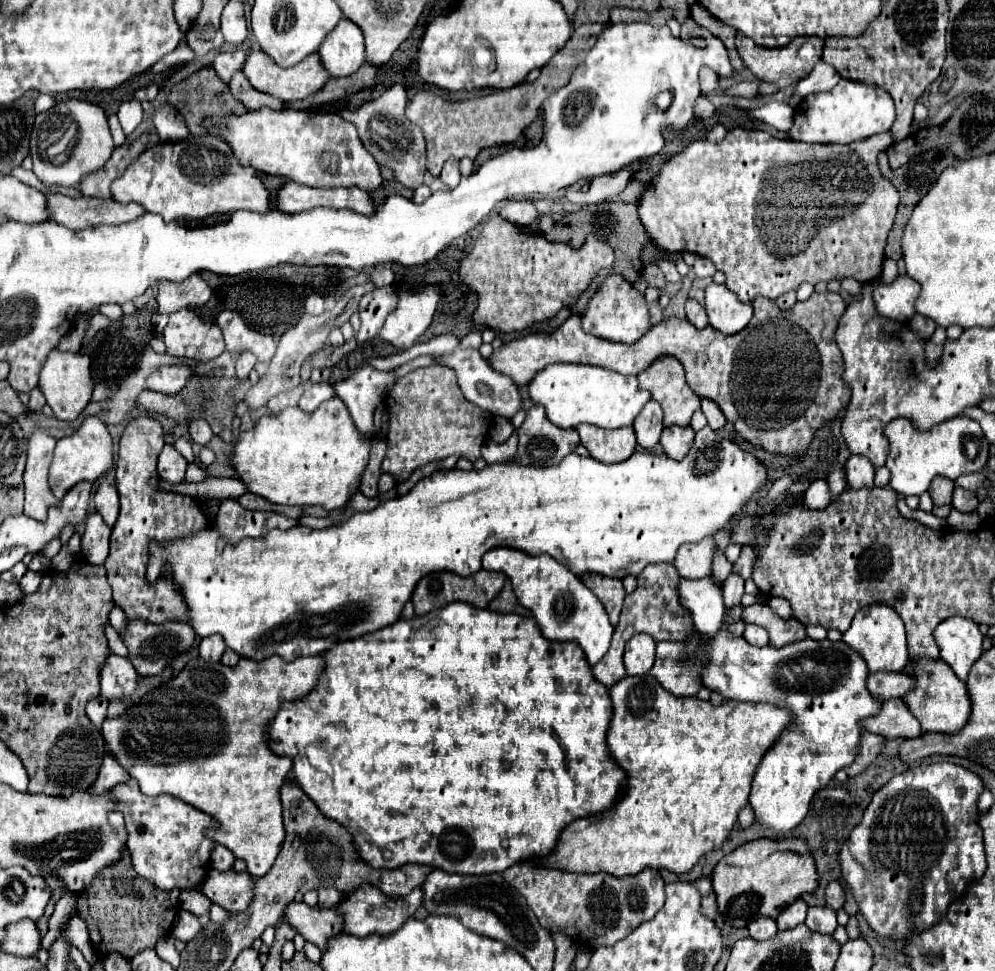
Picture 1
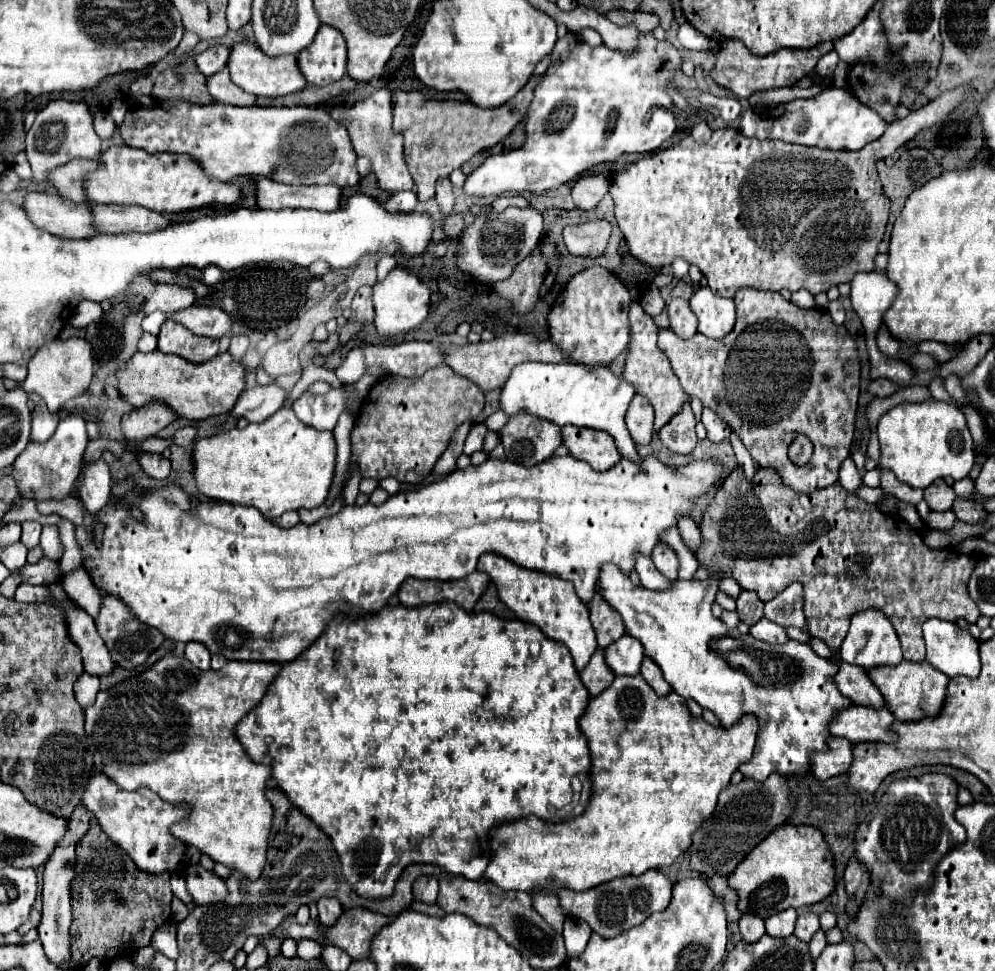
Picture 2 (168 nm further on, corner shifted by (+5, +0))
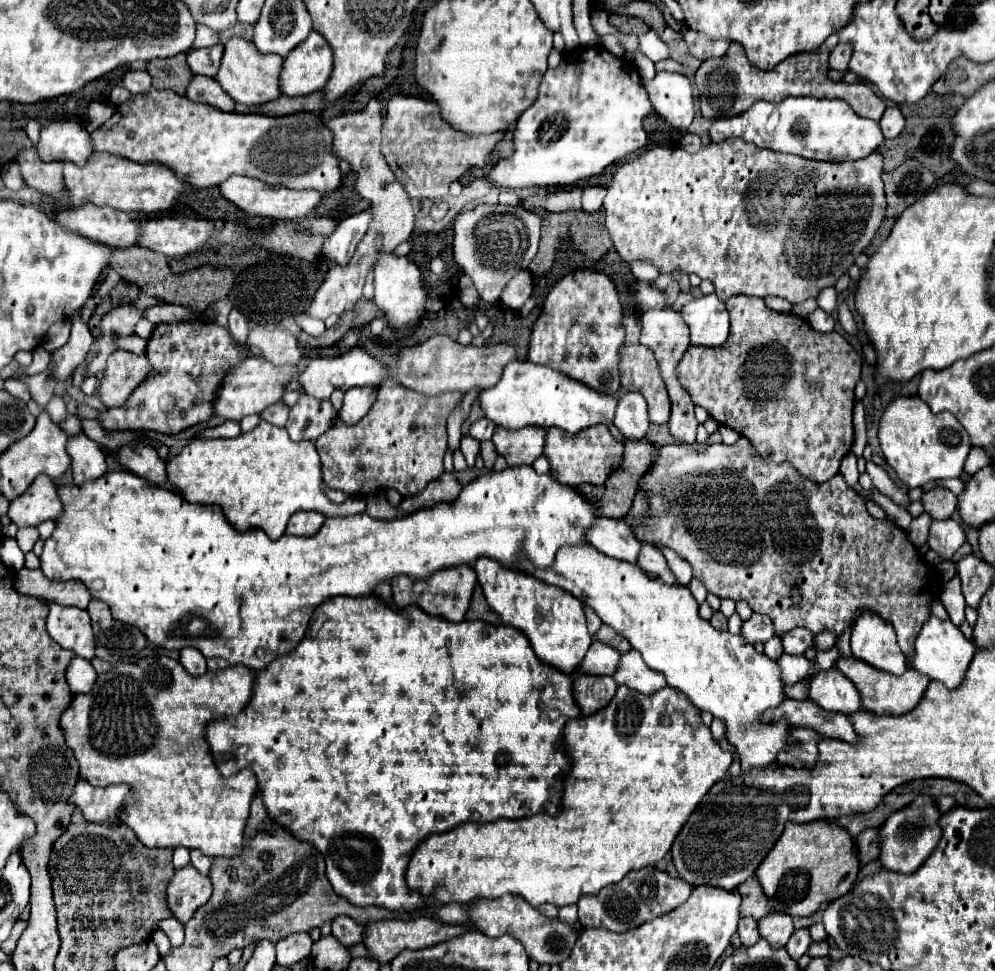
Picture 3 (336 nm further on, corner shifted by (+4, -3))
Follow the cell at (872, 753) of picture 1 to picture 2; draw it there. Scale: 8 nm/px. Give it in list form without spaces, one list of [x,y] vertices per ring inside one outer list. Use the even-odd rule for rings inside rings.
[[[829,737],[829,753],[813,757],[813,775],[821,781],[847,773],[853,761],[853,743],[843,737]]]

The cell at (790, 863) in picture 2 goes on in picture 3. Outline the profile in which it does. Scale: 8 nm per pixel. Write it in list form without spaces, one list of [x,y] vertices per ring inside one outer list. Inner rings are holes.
[[[818,820],[818,822],[804,822],[804,824],[786,822],[784,836],[776,844],[776,848],[768,852],[766,860],[758,866],[756,876],[762,888],[766,890],[766,896],[774,912],[782,912],[790,916],[812,916],[822,904],[828,904],[834,898],[846,894],[854,886],[858,872],[860,872],[858,850],[856,850],[856,842],[848,836],[848,830],[842,830],[836,824],[828,824],[826,820]]]

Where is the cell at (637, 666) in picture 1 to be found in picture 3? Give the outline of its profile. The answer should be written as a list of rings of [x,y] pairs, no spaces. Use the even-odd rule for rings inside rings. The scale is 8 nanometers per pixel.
[[[594,640],[588,654],[578,664],[578,670],[572,676],[612,676],[618,664],[618,656],[618,650]]]

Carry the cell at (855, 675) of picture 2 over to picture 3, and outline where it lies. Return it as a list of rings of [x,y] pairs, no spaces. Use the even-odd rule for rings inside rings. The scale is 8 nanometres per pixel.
[[[836,670],[816,672],[808,684],[808,700],[824,708],[826,712],[850,714],[860,710],[858,690]]]

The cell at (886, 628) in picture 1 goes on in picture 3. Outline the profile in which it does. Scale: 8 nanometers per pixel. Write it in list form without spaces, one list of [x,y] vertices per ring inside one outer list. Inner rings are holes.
[[[864,612],[856,620],[852,630],[852,656],[894,676],[906,672],[906,658],[898,646],[894,626],[874,612]]]

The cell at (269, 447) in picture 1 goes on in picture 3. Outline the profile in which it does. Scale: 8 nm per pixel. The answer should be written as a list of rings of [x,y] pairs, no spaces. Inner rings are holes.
[[[260,422],[252,432],[236,438],[194,438],[180,454],[166,462],[168,482],[186,502],[218,506],[224,518],[238,530],[260,528],[270,540],[278,540],[290,516],[298,510],[316,510],[324,516],[349,516],[365,512],[365,498],[343,504],[330,502],[320,490],[322,466],[314,442],[292,442],[284,428]]]

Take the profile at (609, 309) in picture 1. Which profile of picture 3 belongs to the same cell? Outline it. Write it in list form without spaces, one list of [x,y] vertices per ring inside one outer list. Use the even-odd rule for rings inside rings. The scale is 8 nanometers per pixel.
[[[574,270],[566,276],[562,276],[552,290],[548,292],[542,314],[534,322],[532,336],[530,336],[530,348],[528,348],[528,360],[536,364],[544,364],[548,368],[554,368],[588,388],[600,392],[600,394],[616,394],[620,390],[620,370],[618,370],[618,354],[624,344],[624,332],[620,328],[622,322],[622,306],[618,300],[618,290],[612,284],[612,280],[596,270]]]

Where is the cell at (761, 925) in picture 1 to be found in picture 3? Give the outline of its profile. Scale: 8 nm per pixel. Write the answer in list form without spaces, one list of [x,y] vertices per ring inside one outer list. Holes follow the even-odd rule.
[[[750,916],[740,918],[738,934],[740,934],[740,942],[742,942],[744,946],[752,946],[752,944],[760,938],[760,934],[758,934],[758,928],[756,928],[756,926],[758,926],[758,924],[756,924],[756,920],[754,920],[754,918],[750,918]]]

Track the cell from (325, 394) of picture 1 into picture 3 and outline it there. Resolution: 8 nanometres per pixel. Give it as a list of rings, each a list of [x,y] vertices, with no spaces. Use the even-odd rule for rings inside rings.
[[[304,394],[290,408],[290,416],[286,422],[286,430],[294,442],[300,440],[316,440],[322,432],[334,424],[336,412],[328,400],[314,400]]]

